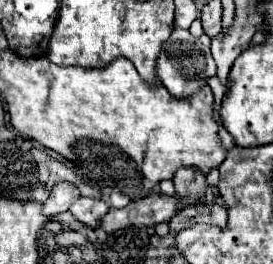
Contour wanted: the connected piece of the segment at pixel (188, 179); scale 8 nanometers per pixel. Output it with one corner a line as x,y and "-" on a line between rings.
178,168
172,182
176,186
176,194
188,198
184,202
184,206
192,204
196,198
200,198
206,188
206,176
198,168

